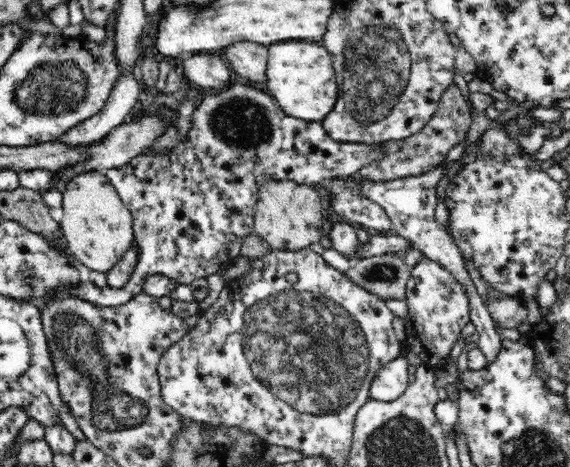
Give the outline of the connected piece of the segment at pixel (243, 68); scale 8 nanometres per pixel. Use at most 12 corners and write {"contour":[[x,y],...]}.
{"contour":[[234,42],[222,48],[236,74],[266,82],[268,47]]}

